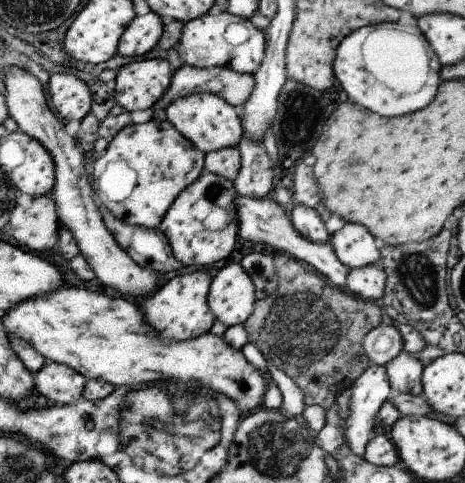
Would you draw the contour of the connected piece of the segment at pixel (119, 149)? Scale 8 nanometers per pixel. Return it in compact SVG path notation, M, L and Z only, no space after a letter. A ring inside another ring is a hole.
M152 118L145 123L131 124L121 129L105 149L104 157L92 165L91 184L100 207L110 210L118 219L133 226L157 228L170 205L181 191L193 184L205 169L205 155L187 140L168 120Z

